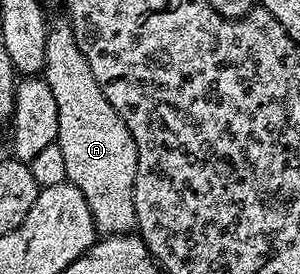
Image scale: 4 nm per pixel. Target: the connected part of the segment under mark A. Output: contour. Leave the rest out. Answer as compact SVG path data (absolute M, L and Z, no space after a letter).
M52 24L45 43L45 80L59 108L57 143L65 155L67 180L76 185L89 203L96 234L118 235L136 228L133 183L137 175L137 147L119 113L97 87L93 71L75 42L70 24Z

